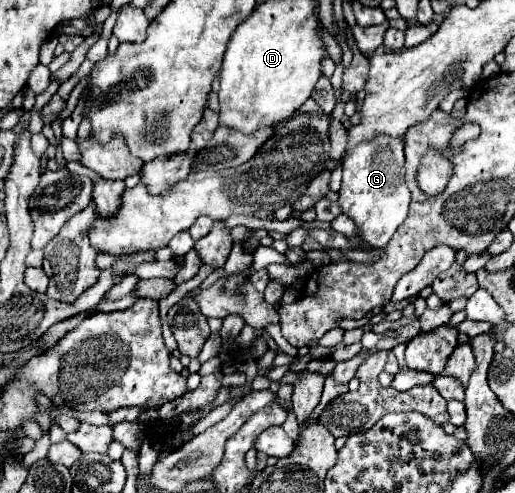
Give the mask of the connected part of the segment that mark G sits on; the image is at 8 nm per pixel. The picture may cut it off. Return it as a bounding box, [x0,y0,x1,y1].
[339,135,411,247]

